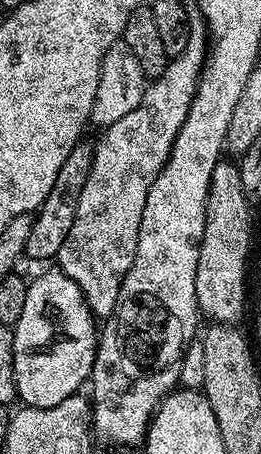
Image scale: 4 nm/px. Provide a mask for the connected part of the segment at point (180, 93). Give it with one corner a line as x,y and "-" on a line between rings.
192,17
187,53
170,59
165,72
161,72
161,76
144,89
141,104
137,104
133,112
121,116
117,124
106,127
100,133
103,135
100,136
99,142
94,143
95,155
91,171
85,180
85,188
81,188
81,196
77,200
77,216
73,216
73,228
69,228
69,236
65,236
65,244
61,244
57,266
65,276
69,276
69,280
73,280
73,284
77,284
77,288
81,288
87,307
96,319
110,318
117,304
121,284
137,252
137,240
141,232
141,212
145,212
145,200
149,197
149,188
153,188
153,180
157,180
160,168
165,164
165,160
169,160
169,152
177,140
177,132
181,132
181,124
185,124
185,116
189,116
189,108
193,104
199,75
203,72
203,64
207,60
208,53
207,23
202,17

